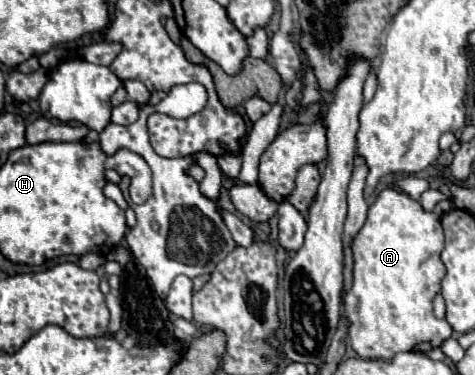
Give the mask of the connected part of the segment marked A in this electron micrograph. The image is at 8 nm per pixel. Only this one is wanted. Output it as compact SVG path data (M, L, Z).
M383 189L377 201L369 207L367 221L351 243L353 249L353 287L345 295L343 315L349 319L351 347L363 359L391 359L399 351L431 351L441 347L453 333L445 319L437 319L433 313L433 297L441 291L441 279L445 277L445 265L441 261L443 229L439 215L425 213L417 201L395 189Z

